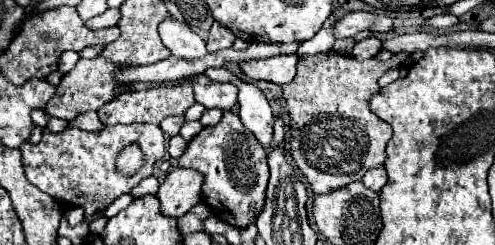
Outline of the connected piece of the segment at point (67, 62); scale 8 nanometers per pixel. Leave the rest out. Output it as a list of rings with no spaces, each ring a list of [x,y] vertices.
[[[74,51],[62,53],[60,59],[58,59],[58,71],[60,71],[60,73],[66,73],[68,69],[72,69],[74,61],[78,61],[78,59],[80,59],[80,57],[78,57],[78,53],[74,53]]]

